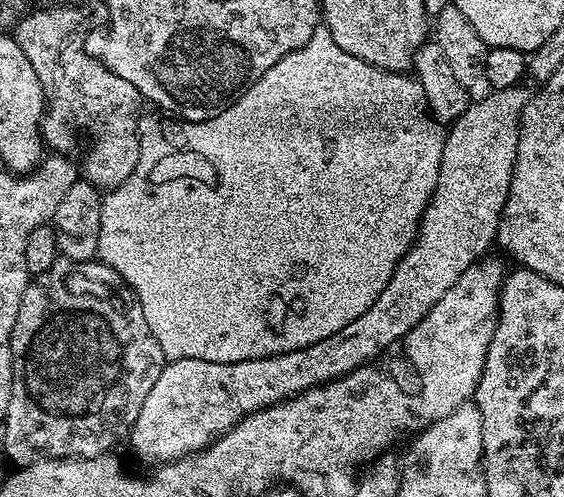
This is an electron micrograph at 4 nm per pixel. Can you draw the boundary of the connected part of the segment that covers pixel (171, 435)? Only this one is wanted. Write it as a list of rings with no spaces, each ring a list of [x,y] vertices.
[[[519,85],[499,91],[491,90],[486,94],[490,95],[476,101],[474,99],[463,115],[449,124],[445,132],[444,153],[440,157],[440,177],[418,223],[418,234],[406,250],[404,258],[396,265],[384,293],[376,297],[374,304],[360,317],[356,317],[356,321],[340,329],[340,333],[292,353],[235,363],[199,359],[169,360],[162,368],[160,377],[156,377],[156,385],[152,385],[148,397],[144,397],[144,409],[140,409],[140,417],[136,417],[128,436],[128,443],[134,446],[135,453],[144,462],[165,465],[193,456],[209,447],[215,437],[231,430],[246,415],[260,411],[263,407],[272,407],[283,399],[295,398],[308,389],[321,387],[331,379],[338,379],[357,367],[367,366],[371,361],[377,360],[374,358],[385,347],[390,347],[393,343],[395,346],[426,317],[432,305],[436,305],[436,301],[440,301],[440,297],[444,297],[444,293],[448,293],[448,289],[456,285],[460,273],[479,262],[489,252],[486,250],[490,246],[495,246],[500,217],[508,201],[508,189],[512,185],[522,114],[530,103],[532,91],[526,85]]]

